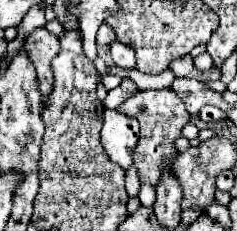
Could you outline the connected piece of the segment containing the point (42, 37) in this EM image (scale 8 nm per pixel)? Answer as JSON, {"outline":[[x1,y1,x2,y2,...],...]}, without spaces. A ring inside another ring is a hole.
{"outline":[[39,27,27,35,21,51,25,51,31,63,35,65,39,75,39,91,43,93,43,97,47,97,49,91,53,89,51,59,55,57,55,51,59,51,59,37,47,31,45,27]]}

